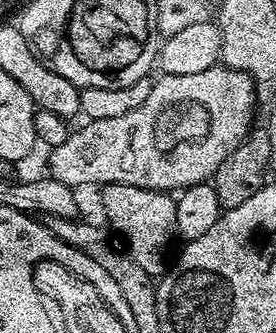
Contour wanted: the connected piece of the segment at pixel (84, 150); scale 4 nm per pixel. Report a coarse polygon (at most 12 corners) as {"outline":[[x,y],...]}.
{"outline":[[225,65],[154,79],[91,119],[49,178],[178,193],[251,130],[255,80]]}

